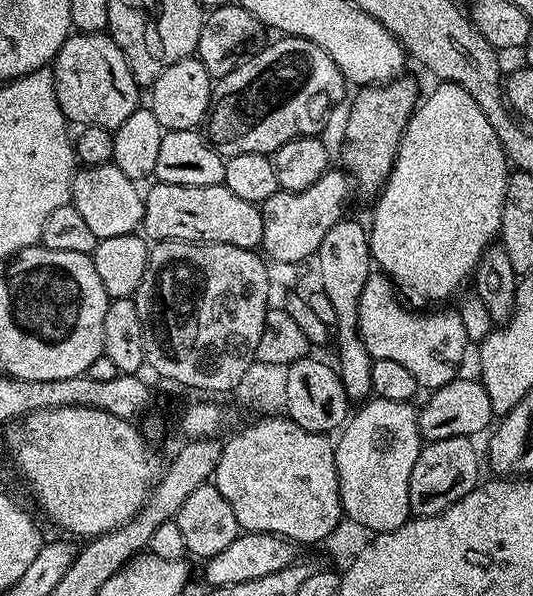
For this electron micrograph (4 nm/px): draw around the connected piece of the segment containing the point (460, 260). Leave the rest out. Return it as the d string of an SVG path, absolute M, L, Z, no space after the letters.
M439 81L434 85L436 87L428 95L426 92L407 122L395 164L383 190L374 200L375 212L369 222L374 266L415 309L446 304L443 302L453 298L462 289L463 282L474 276L481 253L496 242L501 229L509 174L509 160L503 151L503 143L497 133L493 133L493 125L489 125L477 101L456 83Z

